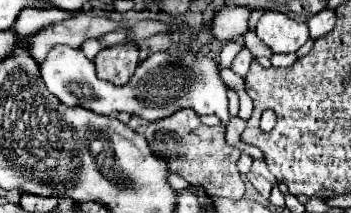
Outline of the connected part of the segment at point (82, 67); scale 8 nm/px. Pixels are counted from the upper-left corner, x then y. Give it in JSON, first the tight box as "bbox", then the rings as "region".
{"bbox":[40,46,228,122],"region":[[[54,46],[44,64],[40,64],[46,88],[66,106],[82,106],[94,114],[108,116],[112,112],[128,112],[142,120],[162,120],[180,110],[194,110],[196,114],[216,114],[222,122],[228,122],[228,86],[220,76],[220,66],[210,56],[192,56],[192,64],[172,60],[168,52],[150,54],[136,66],[128,84],[116,86],[98,78],[94,62],[90,62],[80,50],[68,46]]]}

